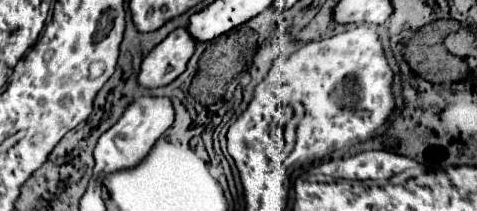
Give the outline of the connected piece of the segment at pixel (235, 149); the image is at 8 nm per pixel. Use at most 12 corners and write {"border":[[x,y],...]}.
{"border":[[358,26],[274,64],[228,130],[244,192],[324,158],[396,108],[380,36]]}

